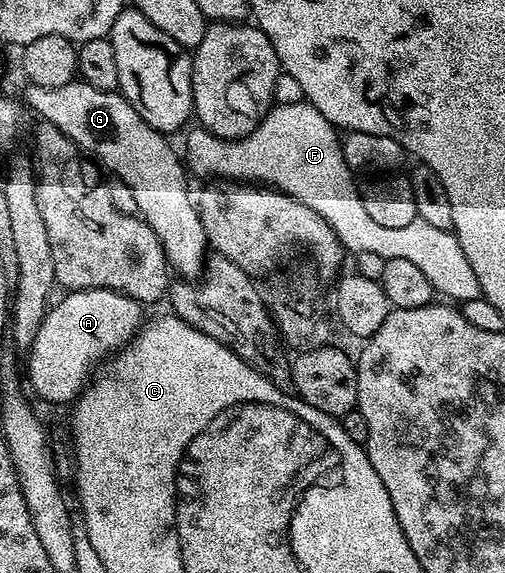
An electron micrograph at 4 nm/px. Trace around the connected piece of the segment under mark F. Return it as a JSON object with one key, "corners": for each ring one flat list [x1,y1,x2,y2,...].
{"corners":[[277,103,268,109,259,126,241,140,223,140,205,128,193,128,184,144,184,152,182,148,187,171,193,177,212,176,208,178,271,186,322,214,349,253,369,252,378,254,385,261,406,258,430,278,433,289,444,295,441,297,452,302,481,299,478,277,470,262,466,262,466,254,462,254,455,232,438,230,438,226,430,226,430,222,419,218,410,222,410,226,387,228,378,226,378,222,366,214,357,181,352,181,354,172,343,158,338,129,314,105]]}

